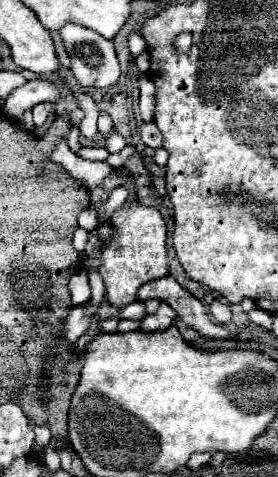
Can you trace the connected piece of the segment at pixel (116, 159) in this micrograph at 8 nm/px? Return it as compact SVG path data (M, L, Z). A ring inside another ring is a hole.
M125 146L122 151L110 154L109 158L106 160L106 162L113 166L114 168L119 168L124 165L125 161L134 153L138 152L138 150L135 147L132 146Z

